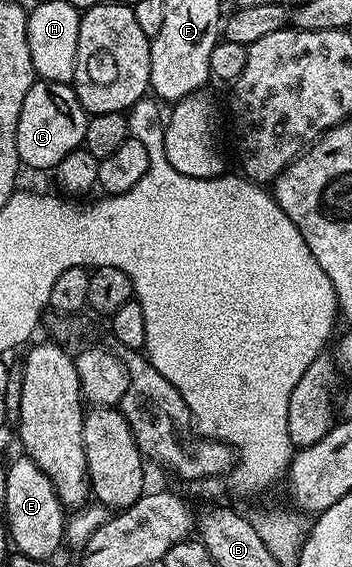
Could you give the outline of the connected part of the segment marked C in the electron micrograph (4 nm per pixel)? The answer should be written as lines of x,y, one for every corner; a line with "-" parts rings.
35,79
24,98
24,106
20,106
20,122
16,122
16,150
18,151
19,161
25,167
27,164
30,168
53,170
60,161
68,158
68,154
72,154
72,150
83,147
87,143
87,119
86,108
80,102
80,98
76,98
74,89
70,84
61,84
55,80

